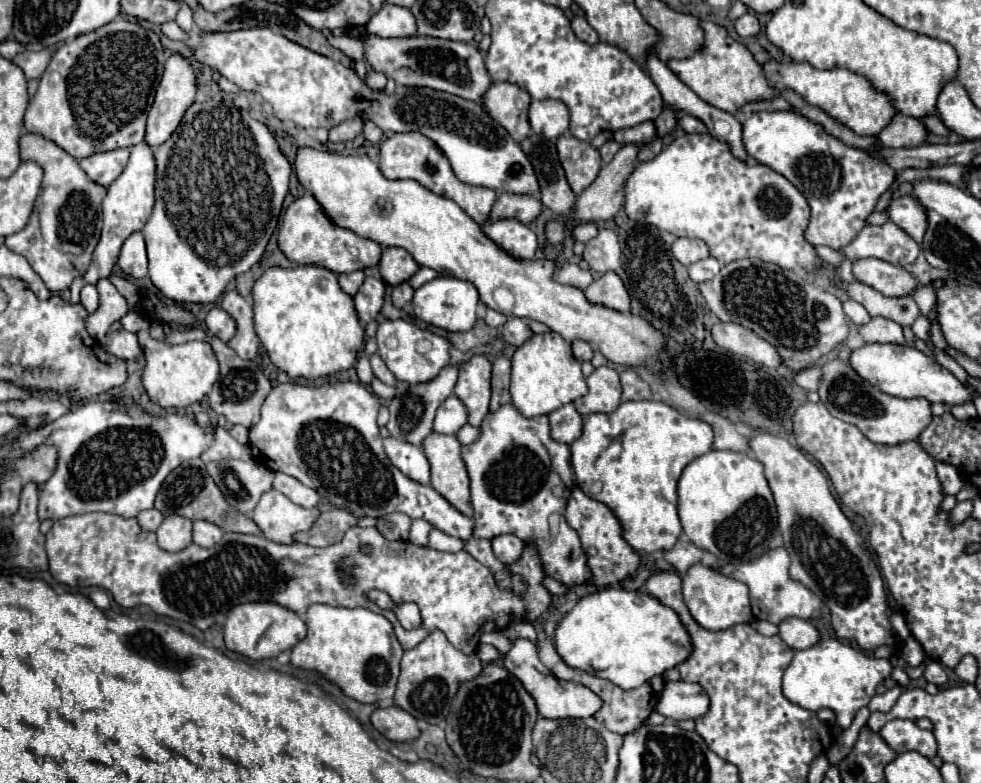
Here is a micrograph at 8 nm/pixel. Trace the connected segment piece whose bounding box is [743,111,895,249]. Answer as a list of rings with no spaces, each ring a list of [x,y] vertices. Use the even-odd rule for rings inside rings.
[[[795,111],[753,113],[743,123],[743,143],[751,157],[755,157],[759,163],[775,169],[777,173],[785,175],[805,195],[805,199],[809,201],[809,207],[811,207],[811,221],[809,221],[805,237],[813,245],[827,245],[833,249],[847,247],[847,243],[851,243],[851,239],[855,239],[855,235],[859,235],[859,231],[867,225],[867,217],[873,213],[879,197],[895,181],[895,171],[891,167],[887,167],[887,163],[867,155],[867,151],[845,145],[841,139],[825,133],[825,129],[819,123],[813,123]]]

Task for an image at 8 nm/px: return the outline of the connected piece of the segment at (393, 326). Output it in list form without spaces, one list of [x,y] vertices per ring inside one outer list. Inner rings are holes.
[[[385,319],[383,323],[379,323],[377,345],[379,345],[379,355],[383,357],[389,371],[399,381],[407,381],[413,385],[427,383],[427,381],[435,379],[435,375],[439,375],[439,371],[443,367],[447,367],[451,361],[451,357],[449,357],[451,343],[445,337],[439,337],[439,335],[425,331],[425,329],[419,329],[417,325],[407,323],[403,319],[397,319],[397,321]]]

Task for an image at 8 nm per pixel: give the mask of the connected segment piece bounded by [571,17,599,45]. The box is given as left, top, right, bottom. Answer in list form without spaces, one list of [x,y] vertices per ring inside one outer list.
[[[573,17],[571,27],[573,27],[575,35],[577,35],[581,41],[591,43],[591,45],[595,45],[595,43],[599,41],[599,39],[597,39],[597,33],[591,29],[591,25],[587,23],[587,19],[585,19],[585,17]]]

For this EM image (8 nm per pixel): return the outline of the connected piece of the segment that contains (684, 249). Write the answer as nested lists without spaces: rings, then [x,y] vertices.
[[[677,239],[671,249],[675,259],[681,261],[683,265],[691,265],[699,259],[709,257],[709,247],[701,239]]]

